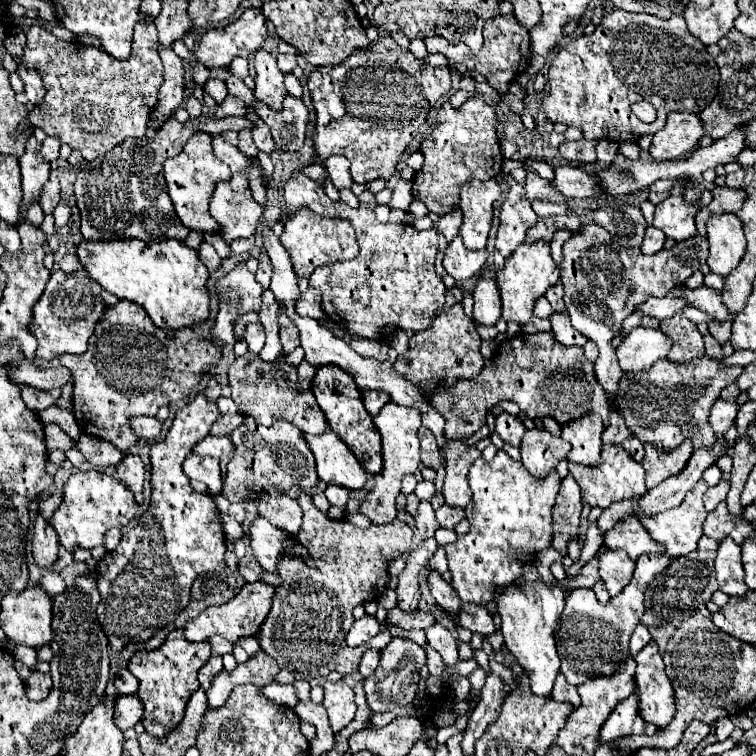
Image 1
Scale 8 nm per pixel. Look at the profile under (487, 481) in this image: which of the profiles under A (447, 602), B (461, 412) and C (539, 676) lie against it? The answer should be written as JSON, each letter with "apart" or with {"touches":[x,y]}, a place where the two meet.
{"A":{"touches":[456,592]},"B":"apart","C":{"touches":[500,591]}}

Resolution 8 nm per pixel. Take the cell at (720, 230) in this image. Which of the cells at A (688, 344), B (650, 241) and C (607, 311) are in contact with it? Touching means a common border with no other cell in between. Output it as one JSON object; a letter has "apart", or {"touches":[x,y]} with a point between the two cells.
{"A":"apart","B":"apart","C":{"touches":[707,248]}}

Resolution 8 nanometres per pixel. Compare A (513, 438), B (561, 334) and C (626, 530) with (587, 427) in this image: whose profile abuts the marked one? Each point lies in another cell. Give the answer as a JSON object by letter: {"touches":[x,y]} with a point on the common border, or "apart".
{"A":"apart","B":"apart","C":"apart"}

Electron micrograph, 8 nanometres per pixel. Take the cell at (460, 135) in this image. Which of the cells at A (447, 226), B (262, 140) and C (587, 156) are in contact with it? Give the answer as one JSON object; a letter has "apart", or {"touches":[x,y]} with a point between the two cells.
{"A":{"touches":[449,212]},"B":"apart","C":"apart"}

